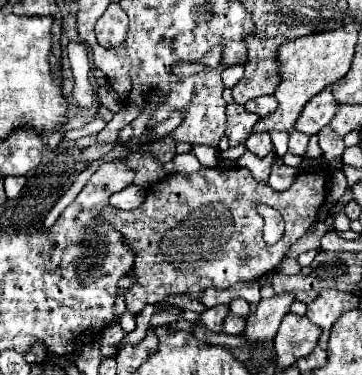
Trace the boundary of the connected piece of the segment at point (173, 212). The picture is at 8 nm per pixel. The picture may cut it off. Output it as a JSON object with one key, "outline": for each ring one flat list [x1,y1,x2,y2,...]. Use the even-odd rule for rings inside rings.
{"outline":[[201,167,199,171,191,175,183,173,171,173,165,181,153,185,147,191,147,197,141,207,135,211,119,211,115,207,105,207,101,213,103,221,109,221,115,225,127,245,135,251,135,265,129,271,129,277,137,279,137,285,125,293,125,305,131,313,139,313,149,303,161,303,169,295,191,295,193,299,199,299,207,287,217,289,229,289,239,281,255,281,269,273,273,273,281,259,287,255,289,247,303,237,313,223,317,221,317,211,325,203,325,183,329,177,329,169,317,169,317,171,301,171,293,185,287,191,273,191,267,183,255,181,249,173,249,169,241,167,215,167,207,169],[265,203,277,209,283,215,285,221,285,233,275,245,265,245,263,241,263,219,257,213,257,205]]}

